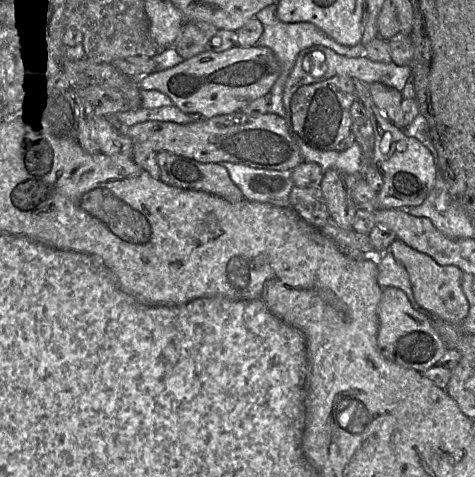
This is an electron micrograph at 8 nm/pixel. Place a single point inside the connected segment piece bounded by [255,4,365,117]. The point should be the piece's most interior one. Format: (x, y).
(286, 40)

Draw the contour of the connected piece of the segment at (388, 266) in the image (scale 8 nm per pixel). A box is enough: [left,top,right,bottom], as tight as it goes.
[377,252,433,316]

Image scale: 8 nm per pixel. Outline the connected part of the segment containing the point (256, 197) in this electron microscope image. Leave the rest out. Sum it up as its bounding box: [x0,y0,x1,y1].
[220,162,294,207]

